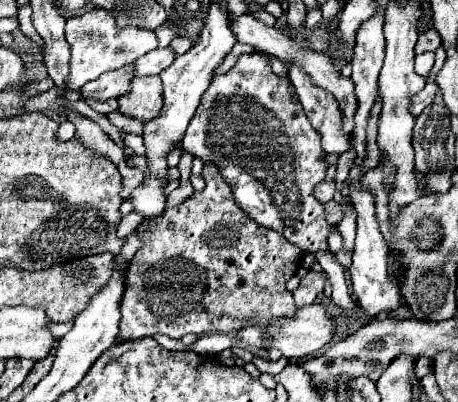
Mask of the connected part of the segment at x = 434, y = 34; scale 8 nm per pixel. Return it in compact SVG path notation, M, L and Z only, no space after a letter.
M432 27L430 31L426 31L424 35L418 37L418 43L416 43L416 53L424 53L424 51L436 51L440 47L440 35L438 31Z

